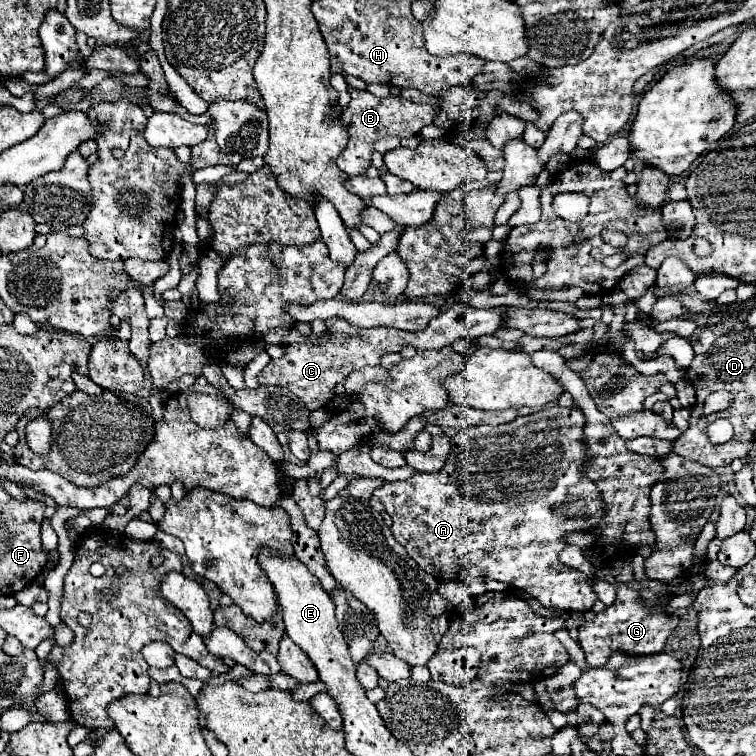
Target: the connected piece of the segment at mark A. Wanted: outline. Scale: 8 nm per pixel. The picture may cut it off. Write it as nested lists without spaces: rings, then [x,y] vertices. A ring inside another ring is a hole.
[[[556,403],[530,417],[516,417],[506,425],[470,427],[452,437],[452,449],[440,471],[416,473],[408,481],[384,481],[372,497],[376,497],[392,517],[394,539],[406,547],[410,557],[426,573],[438,577],[438,581],[456,579],[468,583],[472,577],[484,575],[530,593],[544,607],[588,611],[598,599],[592,589],[595,576],[570,570],[558,561],[558,551],[565,546],[567,533],[588,533],[602,521],[602,499],[598,497],[598,489],[582,475],[586,457],[582,427],[584,415],[578,407],[562,407]],[[578,513],[590,513],[586,523]]]

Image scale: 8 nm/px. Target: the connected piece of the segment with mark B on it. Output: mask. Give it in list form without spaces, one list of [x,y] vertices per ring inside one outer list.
[[[350,89],[350,95],[352,95],[352,101],[342,111],[342,127],[348,131],[350,139],[348,139],[346,149],[336,159],[336,165],[348,175],[366,173],[366,169],[372,165],[374,143],[378,139],[386,135],[400,135],[400,137],[416,135],[424,125],[434,123],[438,115],[438,106],[414,103],[406,97],[394,97],[394,95],[376,97],[368,91],[358,91],[358,89]]]

